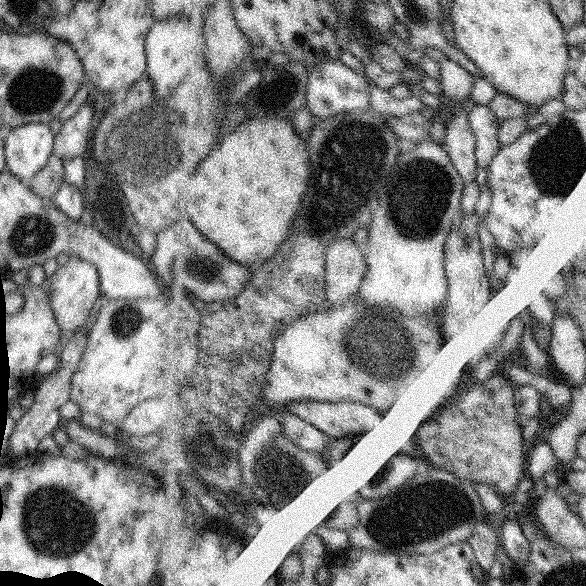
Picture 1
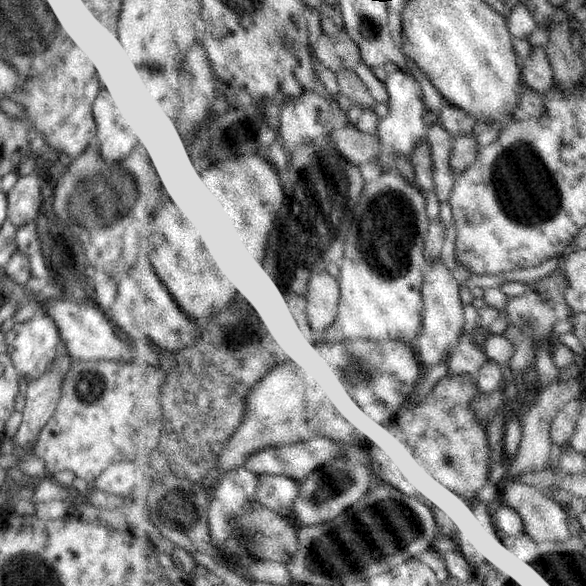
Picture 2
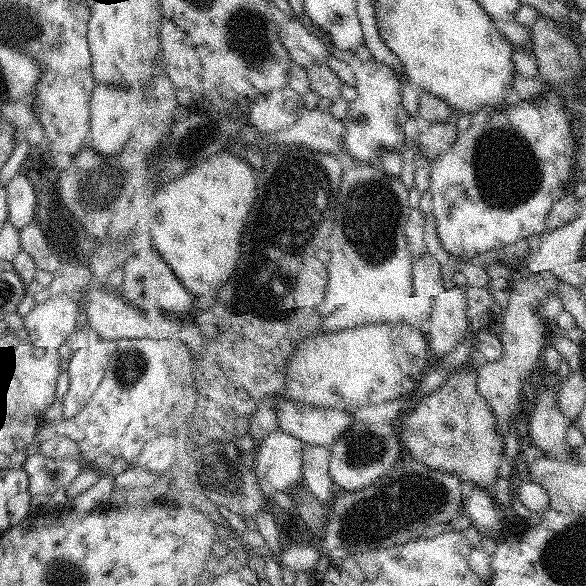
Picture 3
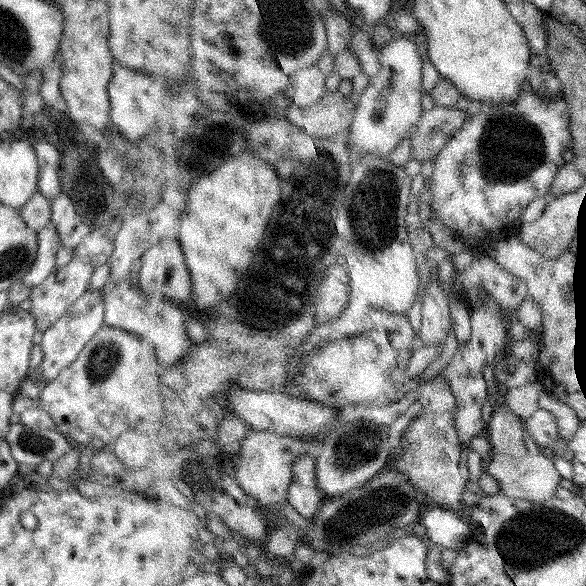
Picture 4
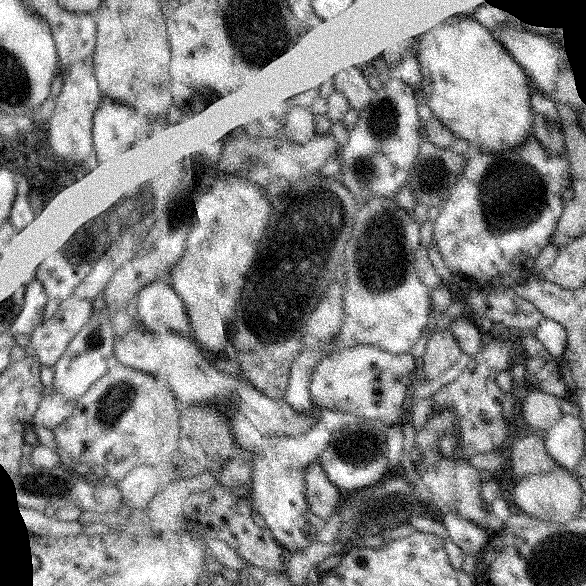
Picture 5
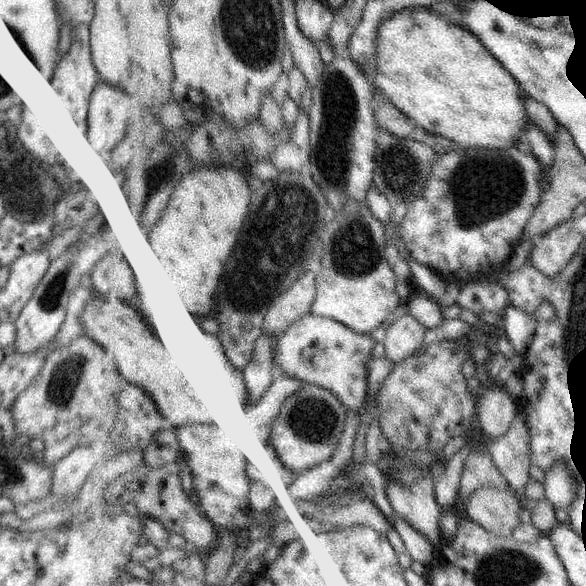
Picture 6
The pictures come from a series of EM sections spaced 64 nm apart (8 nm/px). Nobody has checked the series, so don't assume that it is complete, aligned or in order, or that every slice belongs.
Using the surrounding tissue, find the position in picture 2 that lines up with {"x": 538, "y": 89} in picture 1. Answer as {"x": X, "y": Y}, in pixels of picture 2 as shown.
{"x": 487, "y": 90}

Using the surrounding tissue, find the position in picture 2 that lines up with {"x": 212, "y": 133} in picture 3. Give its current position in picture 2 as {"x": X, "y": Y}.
{"x": 244, "y": 139}

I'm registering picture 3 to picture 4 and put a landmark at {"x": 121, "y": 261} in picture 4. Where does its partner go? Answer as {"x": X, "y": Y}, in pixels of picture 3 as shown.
{"x": 104, "y": 282}

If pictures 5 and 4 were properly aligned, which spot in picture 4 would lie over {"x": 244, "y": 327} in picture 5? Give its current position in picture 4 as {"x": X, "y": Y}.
{"x": 240, "y": 315}

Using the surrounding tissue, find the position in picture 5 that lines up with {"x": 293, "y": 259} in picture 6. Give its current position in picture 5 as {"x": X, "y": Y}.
{"x": 317, "y": 277}

